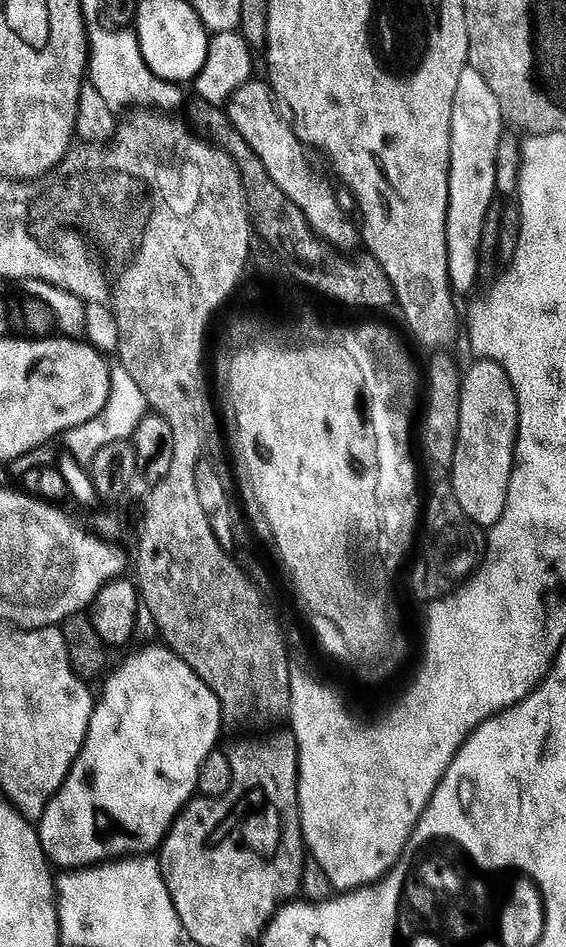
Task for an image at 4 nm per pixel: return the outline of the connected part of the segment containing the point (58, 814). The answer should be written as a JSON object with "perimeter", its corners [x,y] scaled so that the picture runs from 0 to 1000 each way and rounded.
{"perimeter":[[[284,682],[286,684],[261,684],[256,688],[247,688],[242,693],[233,693],[226,698],[221,699],[219,702],[214,703],[212,706],[207,707],[205,711],[200,712],[198,715],[191,718],[191,723],[184,727],[184,732],[175,732],[170,748],[163,751],[163,757],[159,758],[159,771],[155,772],[155,778],[152,779],[152,784],[148,785],[148,791],[138,796],[138,800],[131,805],[131,809],[124,813],[124,817],[117,822],[117,826],[106,831],[102,834],[102,838],[92,846],[85,848],[81,851],[81,860],[69,866],[67,868],[67,878],[71,881],[71,892],[78,894],[78,902],[85,905],[87,909],[101,918],[106,919],[140,919],[143,917],[161,917],[173,912],[182,912],[186,910],[205,910],[214,906],[246,906],[256,902],[269,902],[277,899],[288,892],[292,883],[297,882],[299,879],[304,878],[306,870],[311,869],[313,862],[318,861],[320,857],[325,856],[329,850],[334,848],[332,845],[341,839],[343,842],[348,839],[350,833],[346,831],[346,827],[350,826],[350,817],[357,813],[357,805],[364,805],[364,800],[371,795],[383,793],[385,787],[382,786],[389,781],[389,765],[394,766],[398,763],[396,759],[396,751],[389,748],[389,738],[382,736],[382,731],[373,727],[373,724],[357,717],[348,710],[341,705],[330,701],[327,697],[323,697],[318,693],[311,692],[309,688],[304,687],[302,683]]]}

